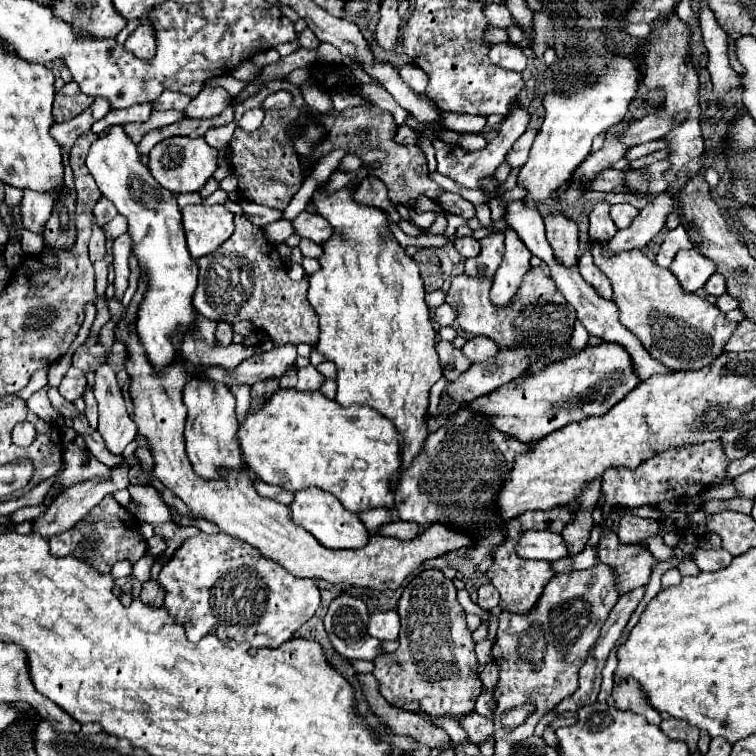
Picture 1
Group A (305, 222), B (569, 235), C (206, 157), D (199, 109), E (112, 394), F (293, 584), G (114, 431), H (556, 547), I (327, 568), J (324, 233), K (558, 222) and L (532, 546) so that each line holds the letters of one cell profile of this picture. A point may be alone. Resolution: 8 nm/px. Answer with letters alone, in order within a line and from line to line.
A J
B K
C
D
E G
F
H L
I

